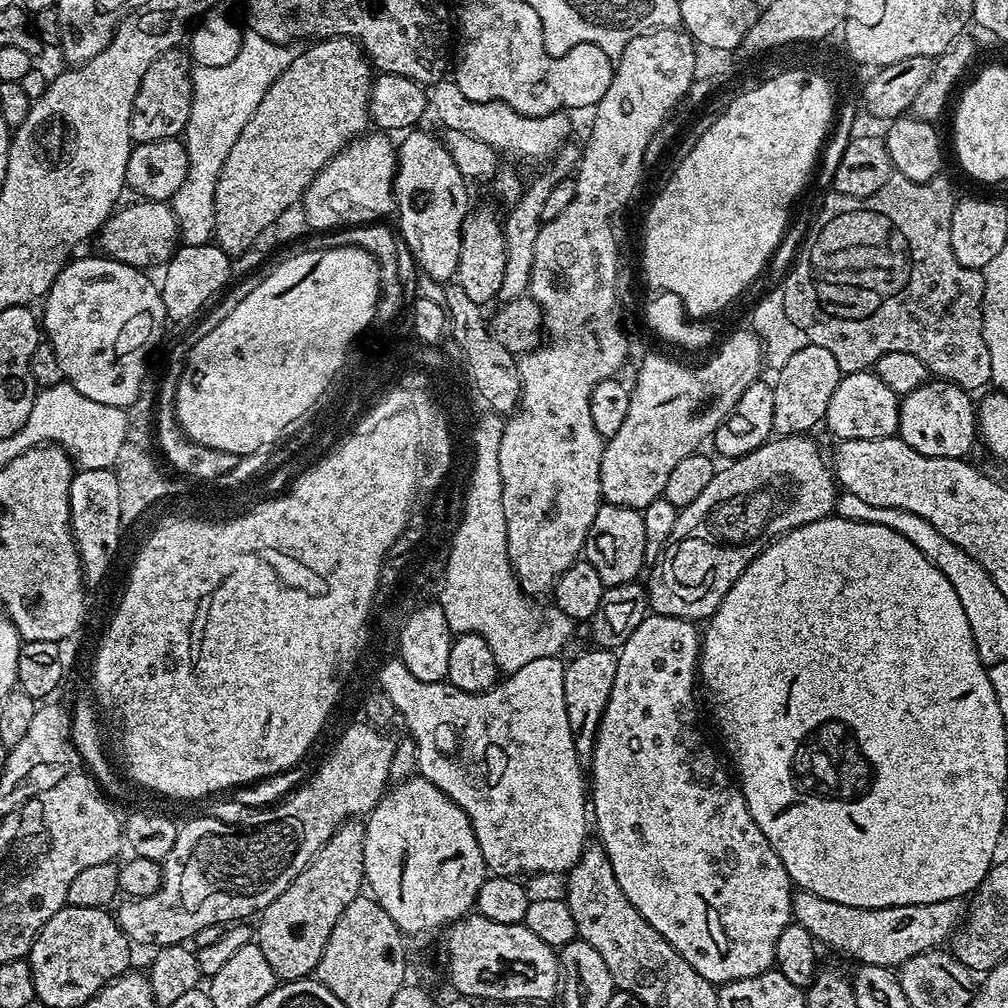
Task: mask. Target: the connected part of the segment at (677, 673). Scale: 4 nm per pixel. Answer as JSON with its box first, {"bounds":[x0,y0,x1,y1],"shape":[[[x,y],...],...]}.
{"bounds":[590,614,794,985],"shape":[[[649,614],[644,617],[642,626],[626,638],[624,647],[618,652],[618,674],[614,678],[614,686],[610,690],[610,698],[606,702],[606,710],[600,719],[600,729],[596,732],[596,745],[592,747],[590,763],[590,808],[594,813],[594,828],[600,831],[599,843],[604,853],[610,858],[610,866],[614,870],[614,878],[618,878],[618,886],[622,886],[622,894],[630,898],[634,910],[714,985],[728,984],[732,980],[754,978],[758,974],[769,971],[776,963],[776,947],[778,934],[786,925],[793,923],[792,897],[794,885],[786,874],[778,854],[770,846],[766,834],[758,830],[758,822],[750,814],[746,806],[746,798],[734,783],[734,776],[722,761],[716,757],[714,749],[708,745],[700,724],[696,721],[696,688],[698,692],[698,665],[700,663],[700,642],[702,632],[693,621],[669,616]]]}

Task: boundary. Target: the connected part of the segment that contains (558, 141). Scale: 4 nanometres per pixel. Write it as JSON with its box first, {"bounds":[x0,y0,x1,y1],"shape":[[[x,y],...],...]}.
{"bounds":[430,78,572,157],"shape":[[[445,78],[430,88],[430,112],[441,120],[441,125],[450,130],[462,130],[462,134],[474,134],[482,138],[492,148],[503,150],[510,148],[524,156],[551,157],[559,147],[569,141],[572,132],[572,120],[567,111],[551,112],[545,116],[527,116],[520,114],[499,100],[490,102],[470,102],[462,90],[458,90],[455,79]]]}

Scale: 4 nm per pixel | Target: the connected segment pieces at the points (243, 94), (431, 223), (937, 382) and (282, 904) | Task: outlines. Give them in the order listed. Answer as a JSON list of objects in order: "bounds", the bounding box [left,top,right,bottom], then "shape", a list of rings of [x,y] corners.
[{"bounds":[170,32,296,244],"shape":[[[244,32],[242,46],[233,61],[225,66],[195,65],[192,70],[190,118],[184,131],[187,156],[200,156],[196,164],[188,163],[186,182],[172,195],[170,207],[179,224],[184,244],[207,244],[214,236],[214,190],[222,165],[220,156],[227,157],[238,140],[246,122],[273,85],[296,57],[293,45],[273,43],[257,32]]]},{"bounds":[393,128,472,284],"shape":[[[415,128],[407,131],[403,136],[405,136],[404,140],[399,141],[397,147],[396,174],[393,184],[396,215],[398,214],[400,218],[398,232],[423,272],[428,277],[440,281],[440,284],[444,284],[455,277],[458,258],[461,257],[461,230],[472,204],[468,196],[469,185],[437,135],[434,137],[422,131],[422,128]]]},{"bounds":[900,378,978,460],"shape":[[[939,378],[929,379],[927,384],[918,386],[910,394],[902,397],[900,402],[900,439],[906,442],[906,446],[914,446],[918,454],[929,456],[930,458],[954,458],[959,460],[967,457],[968,451],[972,448],[972,443],[978,440],[978,408],[971,400],[969,389],[959,388],[957,384],[952,384],[948,380]]]},{"bounds":[254,822,365,981],"shape":[[[349,822],[342,825],[333,836],[328,839],[326,846],[309,864],[298,878],[270,906],[266,906],[259,913],[260,925],[254,928],[254,943],[266,954],[266,962],[270,962],[270,970],[281,981],[303,980],[315,973],[318,962],[322,958],[322,950],[326,950],[326,942],[330,942],[330,930],[338,926],[338,918],[342,918],[342,910],[354,902],[354,898],[361,895],[365,887],[364,879],[364,824],[360,822]]]}]

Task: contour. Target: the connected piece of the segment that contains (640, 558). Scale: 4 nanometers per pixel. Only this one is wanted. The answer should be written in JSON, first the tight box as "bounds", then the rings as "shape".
{"bounds":[582,503,646,588],"shape":[[[601,503],[598,514],[594,514],[582,556],[590,566],[594,566],[594,570],[598,570],[598,578],[602,578],[605,586],[613,588],[619,584],[633,583],[639,577],[636,575],[640,571],[643,573],[646,568],[646,522],[643,511]]]}

